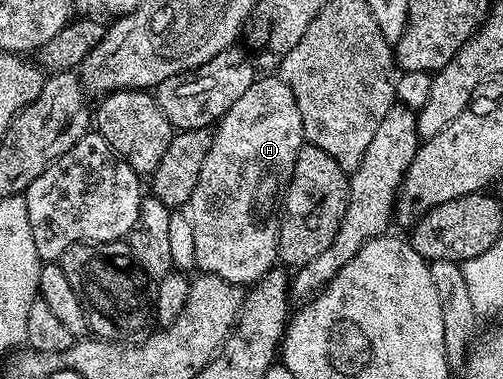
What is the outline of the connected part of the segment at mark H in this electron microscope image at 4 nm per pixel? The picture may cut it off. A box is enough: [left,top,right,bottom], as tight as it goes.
[189,74,305,286]

